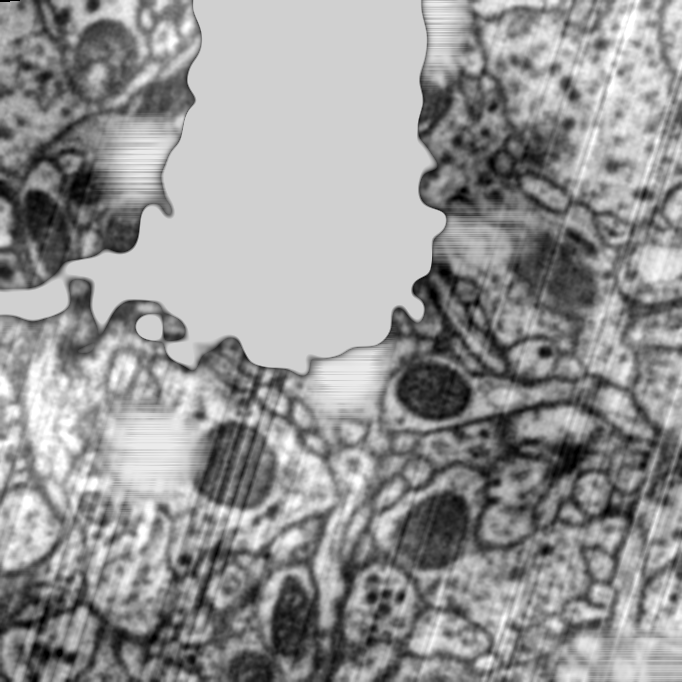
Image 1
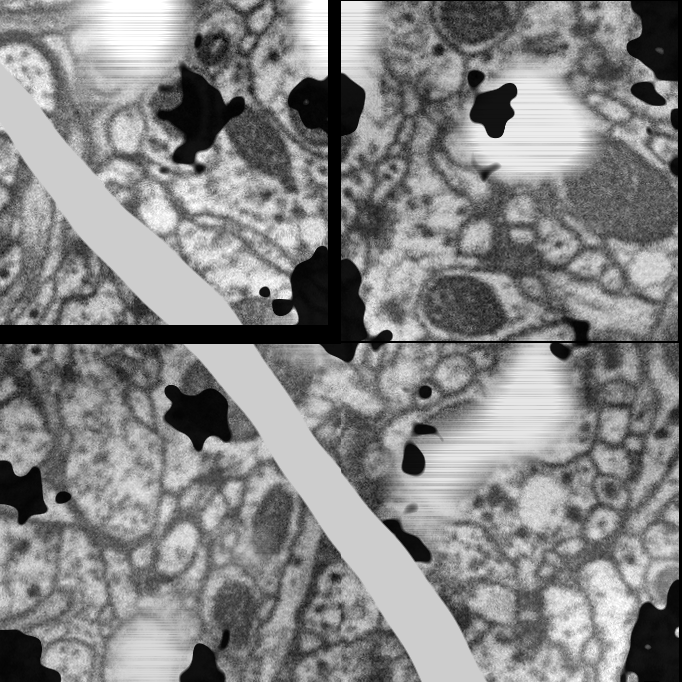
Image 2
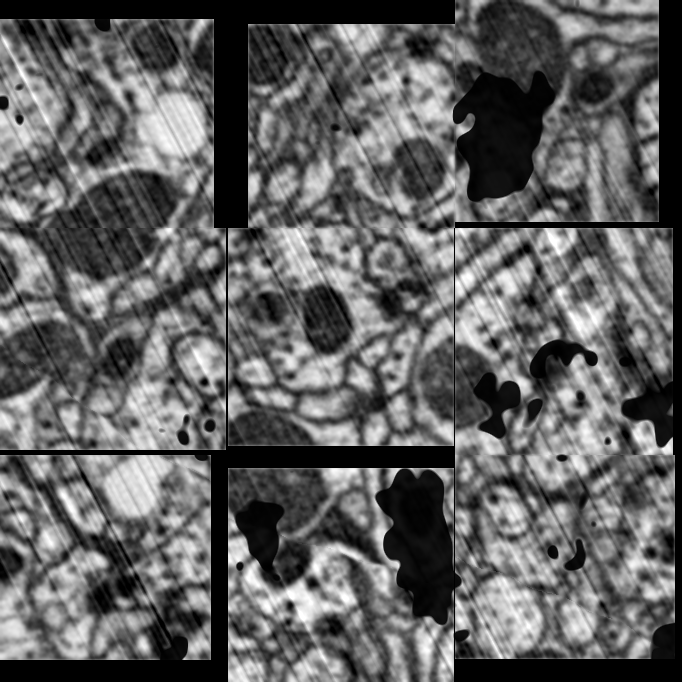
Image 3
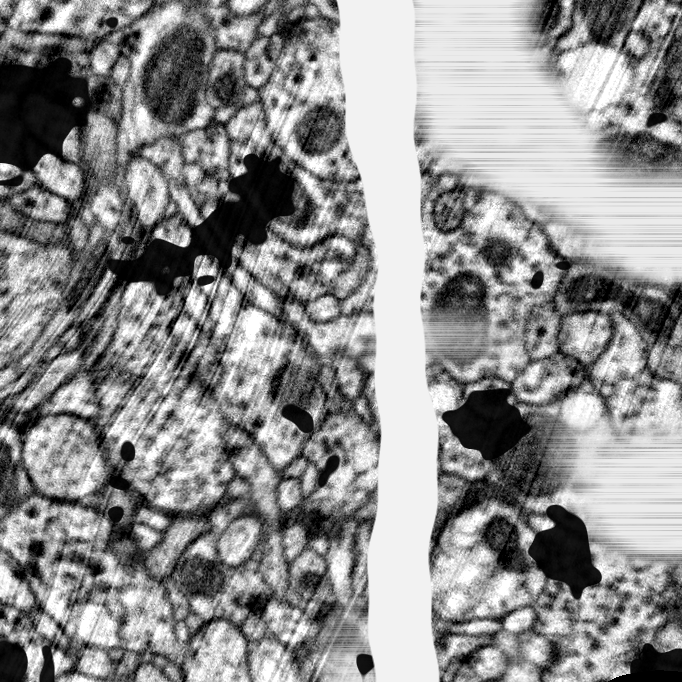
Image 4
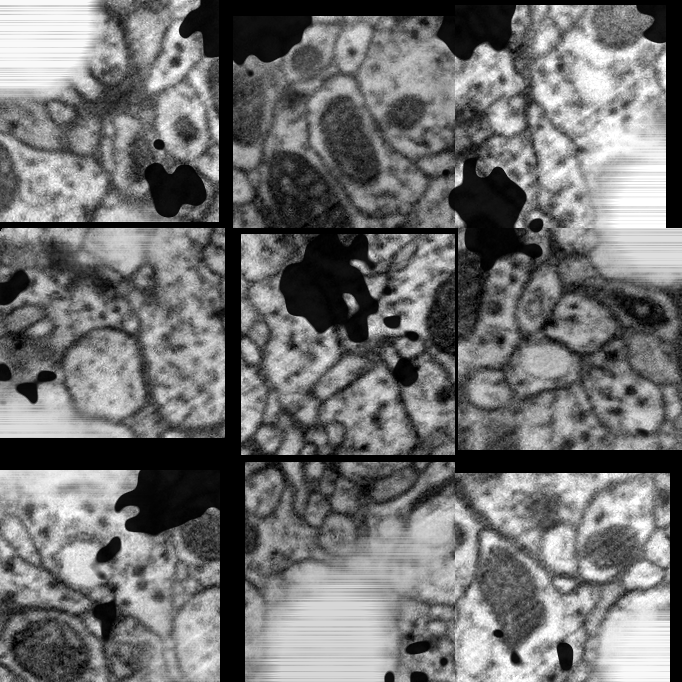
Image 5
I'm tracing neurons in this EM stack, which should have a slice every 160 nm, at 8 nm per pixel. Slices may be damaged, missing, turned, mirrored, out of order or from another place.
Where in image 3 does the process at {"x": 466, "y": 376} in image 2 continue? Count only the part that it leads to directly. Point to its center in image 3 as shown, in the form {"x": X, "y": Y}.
{"x": 254, "y": 370}

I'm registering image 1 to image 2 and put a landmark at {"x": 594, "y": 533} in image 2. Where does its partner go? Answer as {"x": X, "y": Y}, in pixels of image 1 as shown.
{"x": 580, "y": 602}

